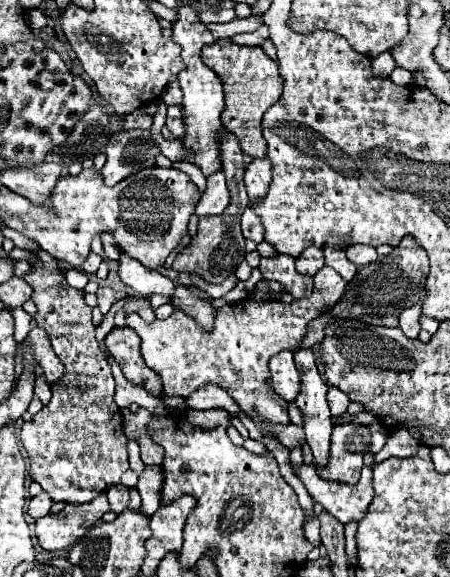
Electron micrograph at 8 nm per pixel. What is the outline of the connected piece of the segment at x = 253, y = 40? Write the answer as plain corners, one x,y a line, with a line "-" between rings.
265,24
254,32
235,35
232,41
240,45
261,46
265,40
264,37
268,37
268,27

